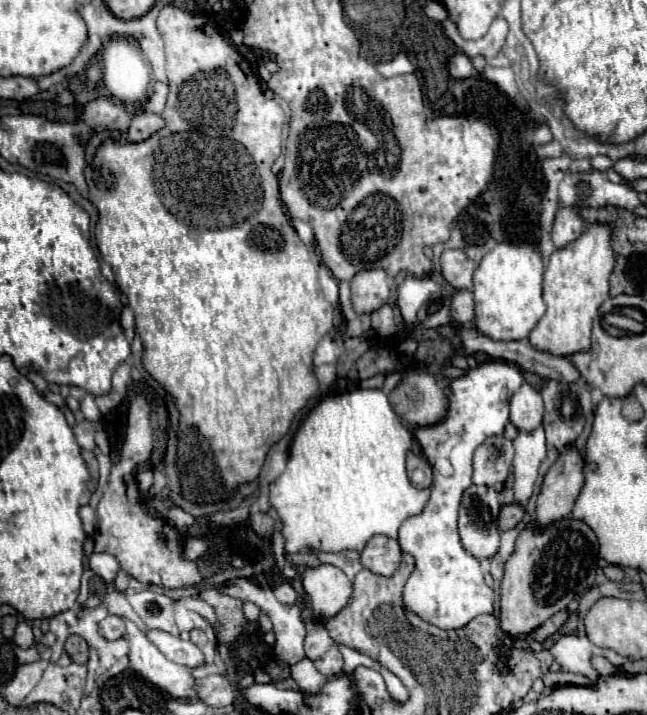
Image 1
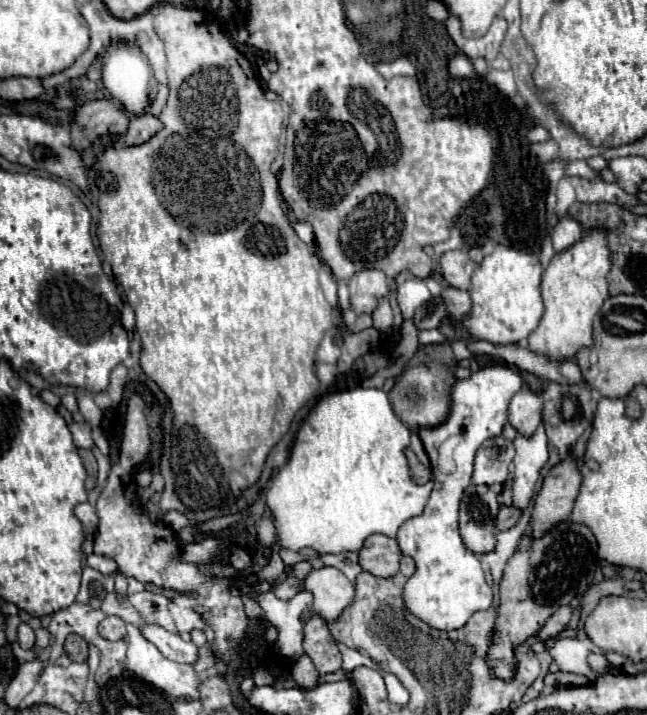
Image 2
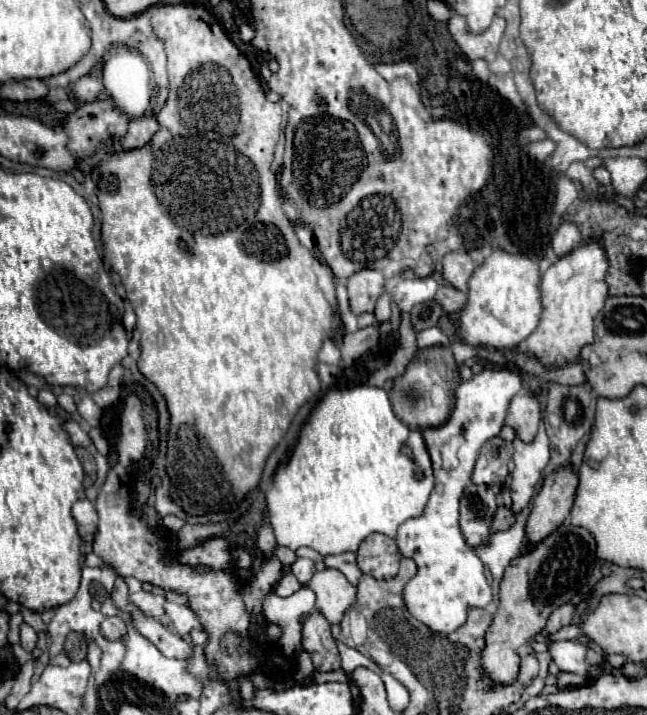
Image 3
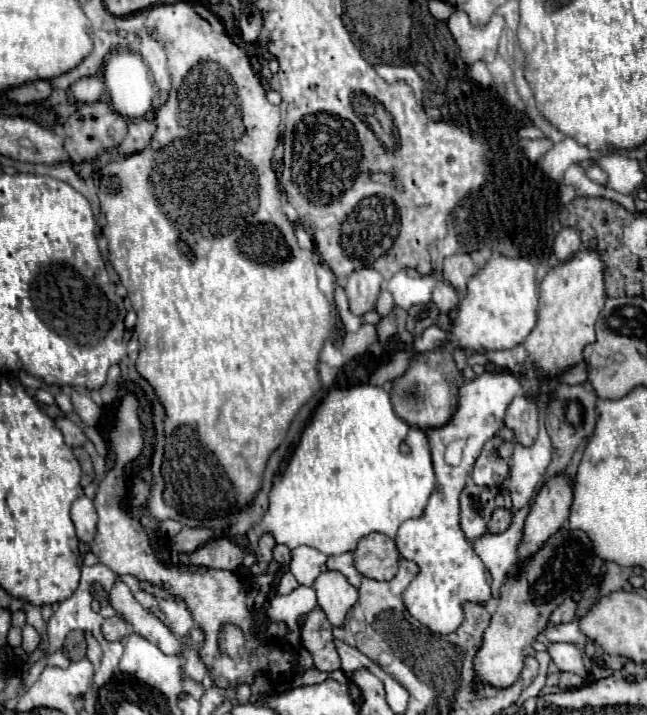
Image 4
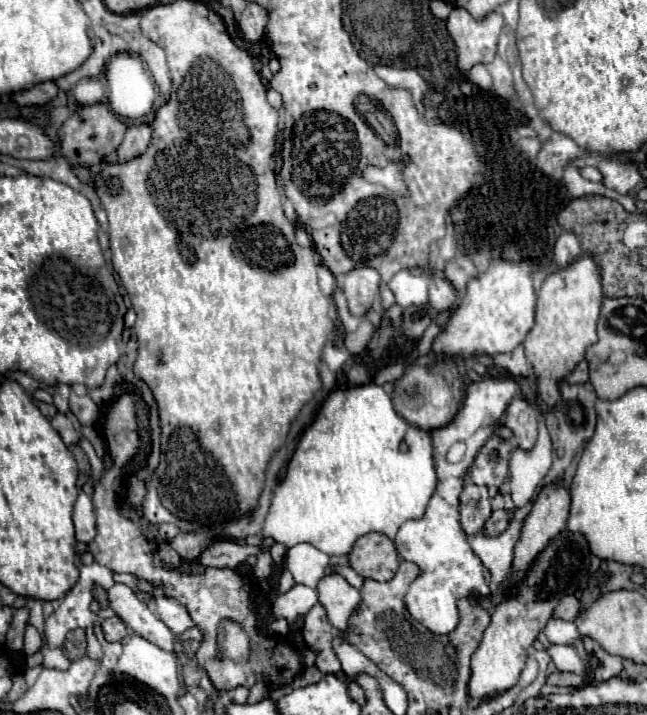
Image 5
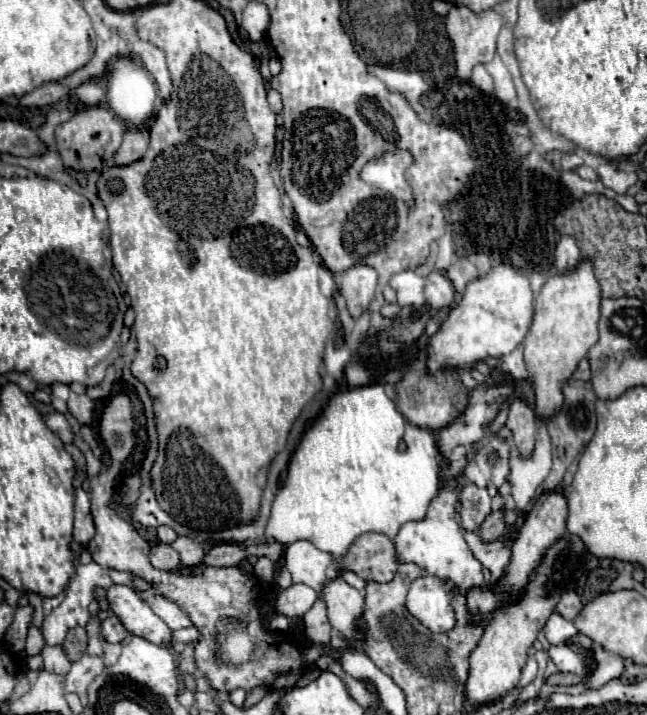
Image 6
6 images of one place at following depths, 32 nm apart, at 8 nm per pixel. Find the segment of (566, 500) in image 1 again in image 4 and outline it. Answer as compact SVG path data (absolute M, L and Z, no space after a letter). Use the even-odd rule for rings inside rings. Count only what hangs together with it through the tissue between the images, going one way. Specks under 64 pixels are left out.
M564 474L550 478L538 492L524 524L524 536L518 544L518 564L530 560L544 542L556 534L570 516L572 484Z

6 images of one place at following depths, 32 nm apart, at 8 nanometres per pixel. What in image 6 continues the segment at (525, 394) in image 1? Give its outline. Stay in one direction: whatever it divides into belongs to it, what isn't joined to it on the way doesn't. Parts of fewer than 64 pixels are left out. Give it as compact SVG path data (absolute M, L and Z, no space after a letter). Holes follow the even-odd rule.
M518 398L512 400L506 426L512 430L514 436L514 452L522 458L530 458L534 452L536 442L536 416L534 410L528 408Z

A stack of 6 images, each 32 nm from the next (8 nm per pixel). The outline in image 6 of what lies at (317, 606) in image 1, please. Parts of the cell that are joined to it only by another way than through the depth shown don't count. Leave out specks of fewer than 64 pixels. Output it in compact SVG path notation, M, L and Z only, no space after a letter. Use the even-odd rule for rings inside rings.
M344 578L328 580L322 588L328 606L328 620L338 634L354 648L366 640L366 632L356 624L364 614L364 594L344 582Z

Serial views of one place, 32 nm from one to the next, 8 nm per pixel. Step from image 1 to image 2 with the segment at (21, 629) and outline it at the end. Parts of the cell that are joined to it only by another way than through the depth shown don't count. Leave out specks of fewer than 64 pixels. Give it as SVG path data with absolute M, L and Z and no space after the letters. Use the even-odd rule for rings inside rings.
M20 624L20 628L18 628L18 644L24 650L32 650L34 648L34 642L36 642L34 630L28 624Z

